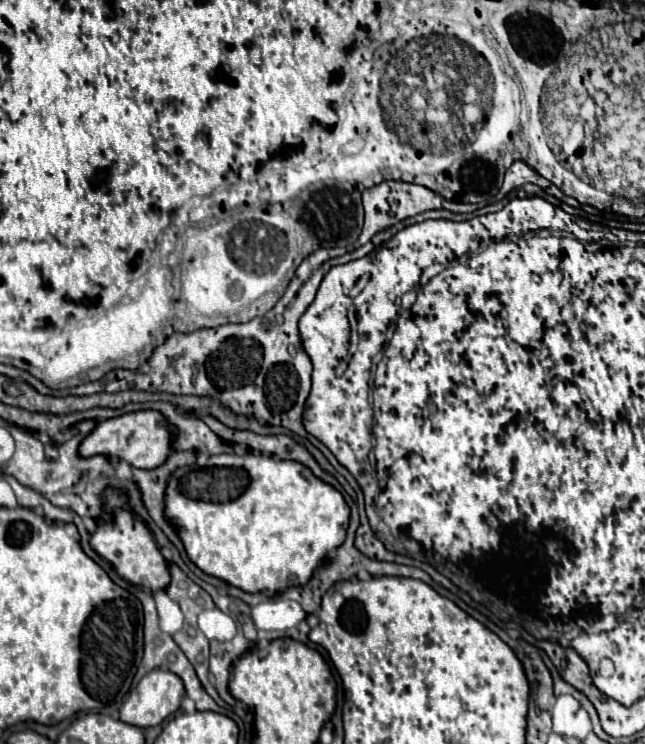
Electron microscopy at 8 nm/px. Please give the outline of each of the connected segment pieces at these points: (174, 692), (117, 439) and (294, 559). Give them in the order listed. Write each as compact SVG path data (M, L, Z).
M156 668L130 692L128 700L120 708L120 720L134 724L136 728L158 726L180 708L182 696L184 686L180 678L170 670L164 672Z
M138 410L138 412L122 414L118 418L108 418L108 420L96 422L94 430L80 442L78 454L82 458L90 458L90 456L102 454L106 458L126 460L134 468L148 468L148 470L152 470L152 468L158 468L160 464L164 464L164 460L172 452L172 448L170 448L172 438L174 438L174 430L164 420L164 416L160 412Z
M228 454L230 456L230 466L204 466L198 470L198 466L190 466L186 474L178 476L174 480L174 484L170 482L166 486L166 500L172 504L164 504L164 516L170 524L174 524L174 528L180 534L180 540L186 548L188 558L206 574L224 580L230 586L236 586L244 592L278 592L278 590L286 590L290 586L298 586L298 584L306 584L314 572L314 568L328 556L330 550L338 548L344 538L346 538L346 526L348 526L348 518L350 518L350 510L342 498L342 494L338 490L334 490L332 486L324 484L322 480L318 480L308 468L304 468L298 462L292 460L278 460L272 456L264 456L264 454Z

